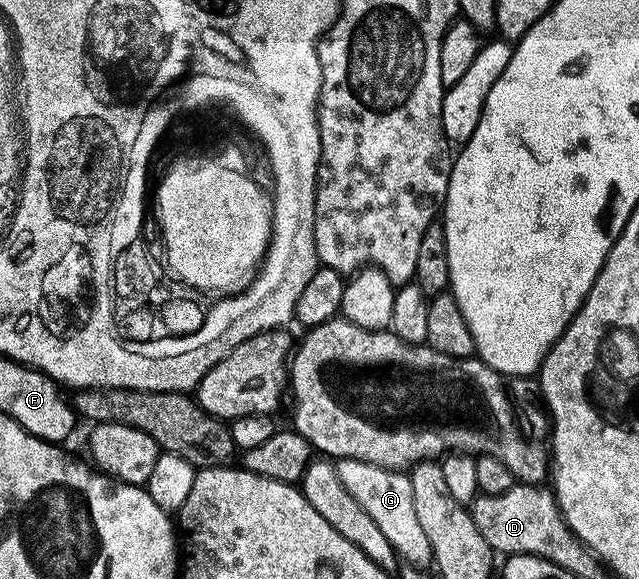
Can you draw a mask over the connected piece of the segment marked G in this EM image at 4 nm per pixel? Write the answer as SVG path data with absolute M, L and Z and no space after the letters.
M344 459L338 464L339 476L353 493L353 497L377 521L377 529L385 533L385 537L390 541L396 552L404 560L411 563L432 562L431 546L429 537L425 537L425 532L421 529L421 521L417 521L417 505L413 505L413 485L410 474L403 471L389 471L386 467L378 467L373 463L362 463L356 459Z

